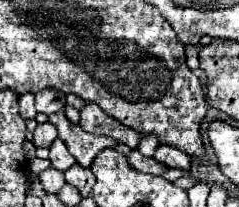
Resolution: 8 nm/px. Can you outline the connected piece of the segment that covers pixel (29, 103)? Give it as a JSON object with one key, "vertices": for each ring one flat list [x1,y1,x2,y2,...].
{"vertices":[[27,94,27,96,21,96,19,98,19,114,29,120,29,118,35,118,37,112,35,112,35,106,33,106,33,94]]}

